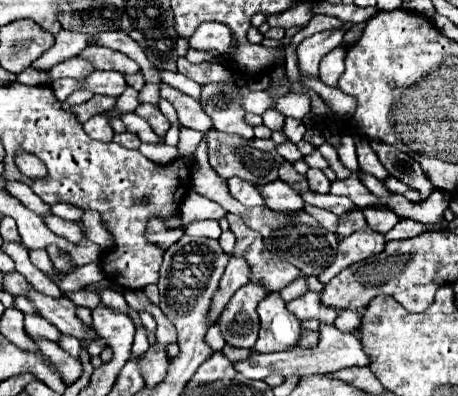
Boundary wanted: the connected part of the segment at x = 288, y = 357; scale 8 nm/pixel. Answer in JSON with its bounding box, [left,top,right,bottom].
[235,324,371,380]

